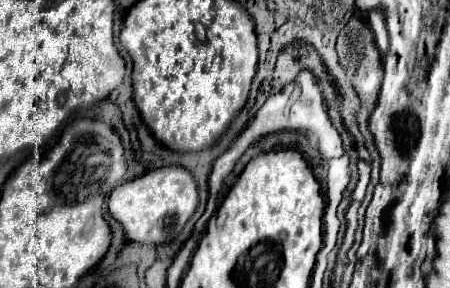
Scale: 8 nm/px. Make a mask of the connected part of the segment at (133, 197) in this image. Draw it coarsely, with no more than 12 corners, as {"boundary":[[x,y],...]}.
{"boundary":[[185,167],[117,185],[109,213],[129,241],[175,239],[197,209]]}

